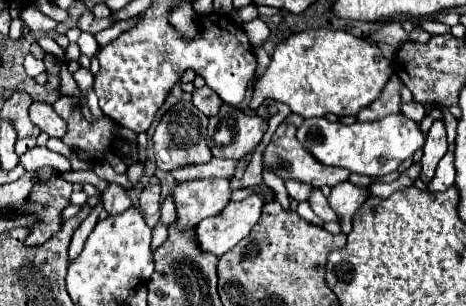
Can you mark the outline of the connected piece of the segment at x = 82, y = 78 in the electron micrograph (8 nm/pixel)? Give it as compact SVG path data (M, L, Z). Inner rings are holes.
M79 68L73 76L75 76L75 80L77 80L79 88L87 94L87 90L93 86L93 74L91 74L89 70L85 70L85 68Z

